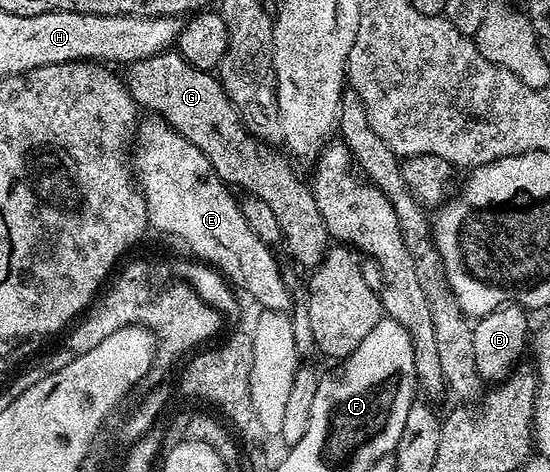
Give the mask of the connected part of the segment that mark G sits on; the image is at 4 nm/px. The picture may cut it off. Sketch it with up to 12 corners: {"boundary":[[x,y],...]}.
{"boundary":[[175,49],[131,63],[126,85],[274,208],[282,246],[319,266],[330,235],[311,185],[260,142],[219,77]]}

